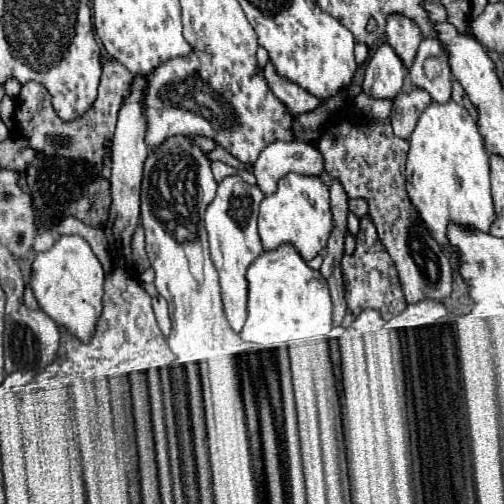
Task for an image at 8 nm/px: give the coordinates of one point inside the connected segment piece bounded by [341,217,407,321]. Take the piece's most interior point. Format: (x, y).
(371, 282)

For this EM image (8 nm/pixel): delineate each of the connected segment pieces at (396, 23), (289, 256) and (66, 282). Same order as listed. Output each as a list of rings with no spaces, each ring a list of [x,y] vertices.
[[[391,15],[387,19],[385,35],[387,35],[387,43],[393,47],[393,51],[399,55],[403,65],[409,69],[413,65],[413,59],[421,43],[419,27],[403,15]]]
[[[281,245],[259,255],[247,269],[247,321],[239,333],[243,341],[277,345],[293,339],[325,337],[333,329],[331,297],[323,275],[301,259],[293,245]]]
[[[63,235],[57,243],[45,251],[37,253],[31,269],[31,289],[39,307],[69,333],[87,343],[95,331],[95,323],[101,315],[105,271],[91,251],[89,243],[79,235]]]

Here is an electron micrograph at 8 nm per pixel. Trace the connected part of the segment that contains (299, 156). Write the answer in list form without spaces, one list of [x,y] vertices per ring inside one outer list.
[[[273,141],[261,151],[259,159],[253,163],[257,187],[265,195],[273,195],[277,191],[277,181],[287,173],[317,175],[325,177],[327,183],[331,181],[325,175],[323,155],[319,153],[319,149],[303,141]]]

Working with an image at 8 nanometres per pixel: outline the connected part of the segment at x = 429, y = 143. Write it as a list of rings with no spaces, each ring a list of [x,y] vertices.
[[[455,101],[449,103],[431,103],[419,117],[417,127],[409,139],[411,149],[407,155],[407,193],[411,205],[417,209],[421,221],[425,223],[427,231],[445,251],[457,251],[447,239],[447,225],[455,223],[459,227],[469,227],[487,233],[495,221],[495,207],[491,199],[491,185],[489,185],[489,155],[483,143],[483,137],[477,129],[477,123],[471,119],[465,107],[457,105]]]

